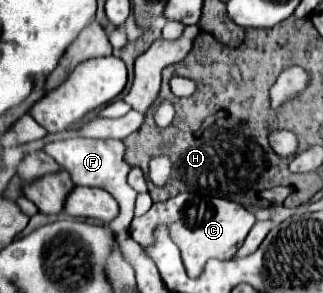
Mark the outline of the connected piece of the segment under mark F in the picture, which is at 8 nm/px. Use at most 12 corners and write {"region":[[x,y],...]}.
{"region":[[66,139],[44,147],[74,185],[100,187],[120,205],[128,231],[136,191],[118,139]]}

